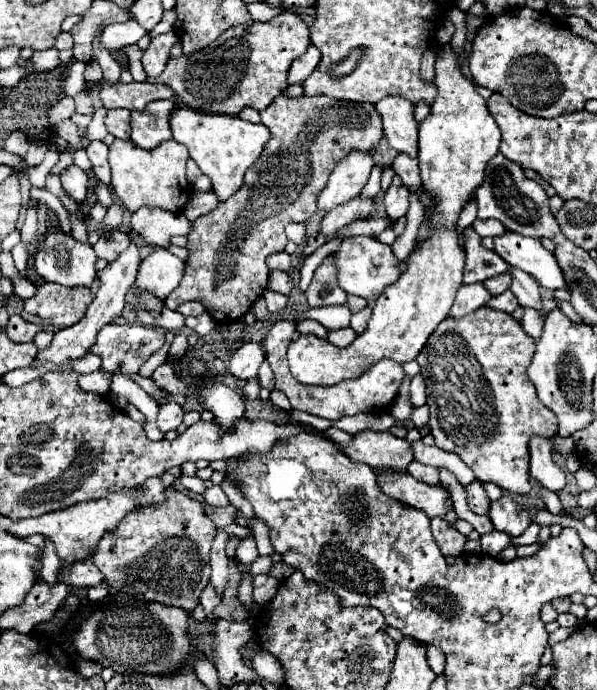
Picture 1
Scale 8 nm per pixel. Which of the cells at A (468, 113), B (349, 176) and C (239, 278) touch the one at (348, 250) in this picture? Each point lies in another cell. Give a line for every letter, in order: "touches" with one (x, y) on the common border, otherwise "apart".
A: touches (387, 286)
B: apart
C: apart

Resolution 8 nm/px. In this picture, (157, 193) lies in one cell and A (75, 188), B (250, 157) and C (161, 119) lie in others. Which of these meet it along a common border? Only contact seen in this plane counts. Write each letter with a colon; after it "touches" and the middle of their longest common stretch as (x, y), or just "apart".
A: apart
B: touches (183, 145)
C: touches (145, 148)

